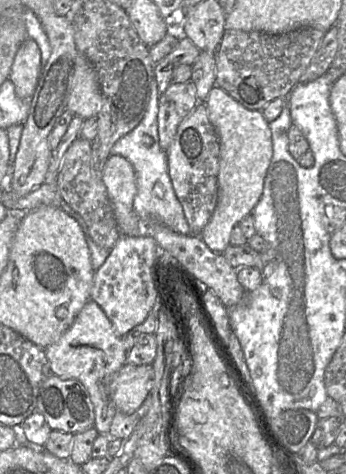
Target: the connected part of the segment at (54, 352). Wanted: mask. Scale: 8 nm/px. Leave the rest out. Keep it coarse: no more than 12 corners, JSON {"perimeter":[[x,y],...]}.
{"perimeter":[[90,299],[44,349],[52,375],[76,379],[108,434],[117,412],[110,384],[127,350]]}

